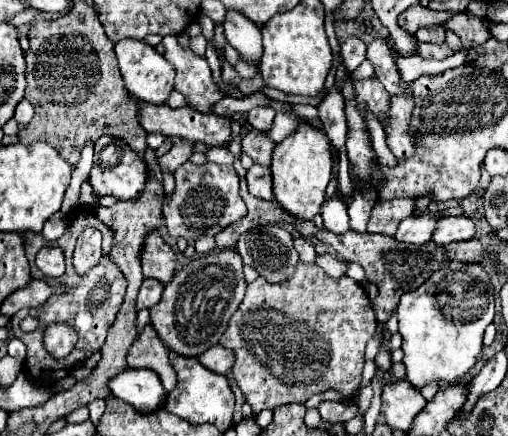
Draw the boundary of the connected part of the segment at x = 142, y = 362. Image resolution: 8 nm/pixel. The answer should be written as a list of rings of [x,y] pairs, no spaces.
[[[150,323],[142,329],[128,351],[128,367],[152,369],[154,373],[158,373],[166,391],[172,391],[172,385],[176,385],[176,373],[170,365],[168,349],[164,349],[164,343],[160,341],[160,337],[156,337],[156,331]]]

